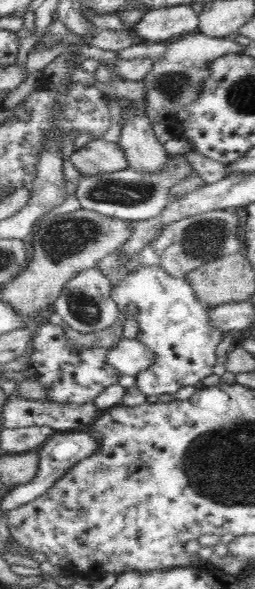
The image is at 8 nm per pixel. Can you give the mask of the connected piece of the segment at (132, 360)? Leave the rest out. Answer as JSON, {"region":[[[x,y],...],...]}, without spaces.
{"region":[[[123,338],[106,354],[106,363],[116,367],[116,370],[120,371],[120,376],[136,376],[140,371],[152,366],[154,360],[156,353],[138,339]]]}

